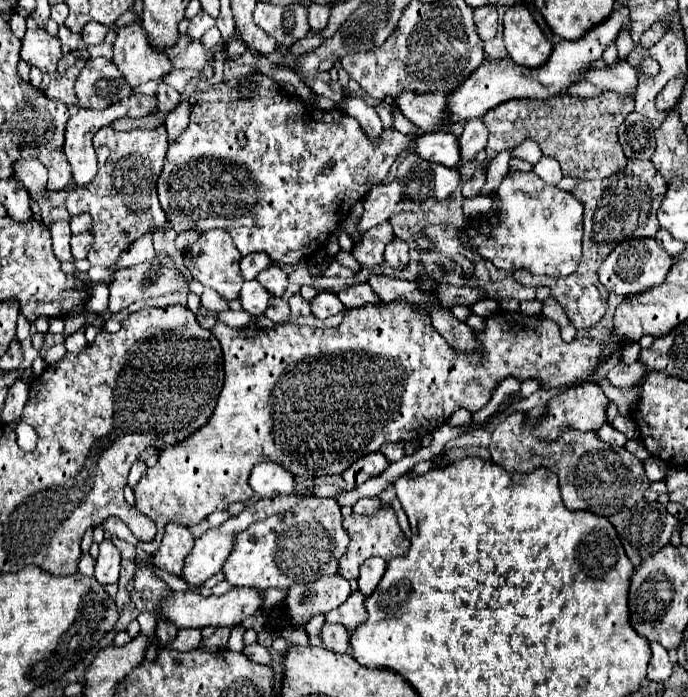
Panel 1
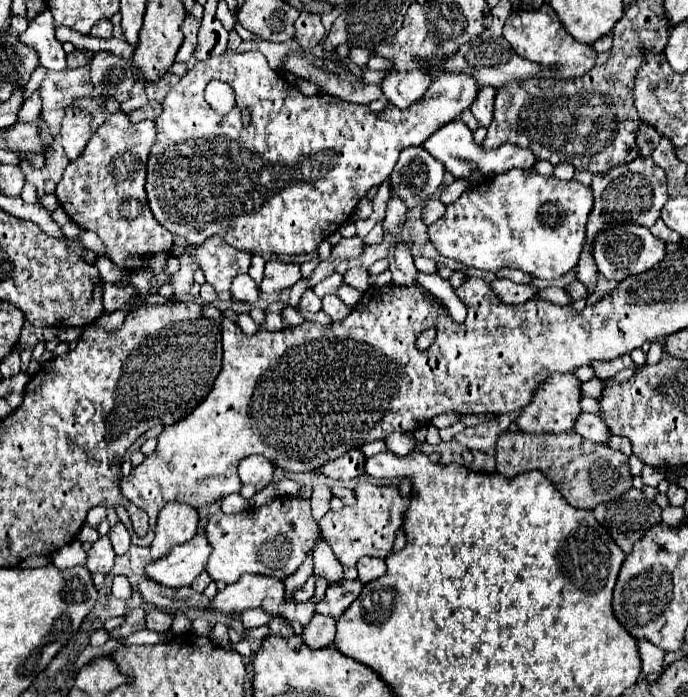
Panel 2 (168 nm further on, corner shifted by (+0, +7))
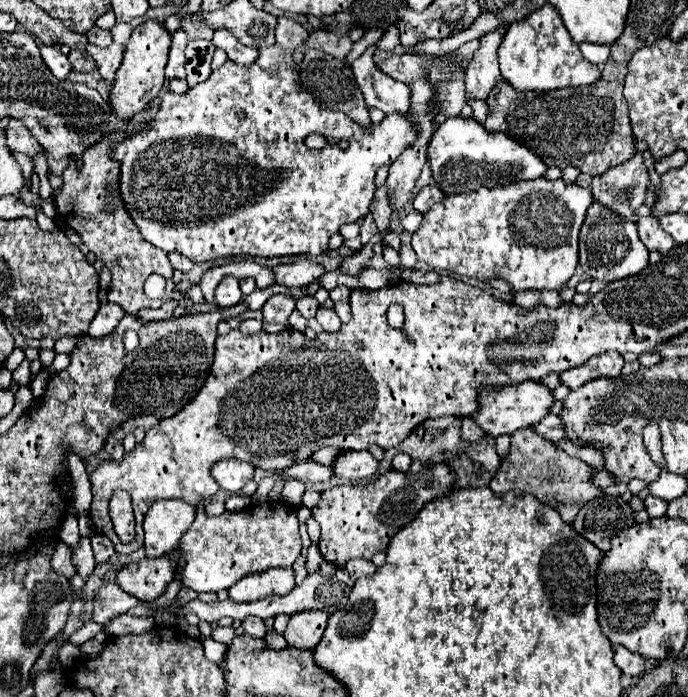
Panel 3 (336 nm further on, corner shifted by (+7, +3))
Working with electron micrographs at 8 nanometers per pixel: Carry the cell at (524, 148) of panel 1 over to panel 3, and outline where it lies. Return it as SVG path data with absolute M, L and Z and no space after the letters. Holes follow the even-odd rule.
M449 117L437 127L429 141L427 157L437 187L447 195L467 193L479 187L507 185L523 179L537 179L543 177L547 169L547 165L535 153L531 153L527 147L519 145L505 133L487 133L485 127L475 119L463 117Z

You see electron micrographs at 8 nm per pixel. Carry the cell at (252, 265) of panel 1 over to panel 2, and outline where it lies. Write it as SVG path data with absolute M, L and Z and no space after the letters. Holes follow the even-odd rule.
M254 255L252 257L252 267L250 267L248 275L254 279L256 285L262 281L262 275L264 275L264 259L260 255Z

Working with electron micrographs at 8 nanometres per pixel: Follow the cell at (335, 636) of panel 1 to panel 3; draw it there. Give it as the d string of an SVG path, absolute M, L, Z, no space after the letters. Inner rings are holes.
M303 611L293 615L283 633L287 643L297 649L313 651L323 637L323 631L327 627L327 617L329 615L325 611Z

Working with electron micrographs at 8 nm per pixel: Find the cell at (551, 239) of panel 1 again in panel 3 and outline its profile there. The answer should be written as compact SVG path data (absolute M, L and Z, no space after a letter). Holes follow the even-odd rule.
M529 179L529 181L515 181L515 183L509 183L509 185L499 185L499 187L481 187L477 191L471 191L471 193L461 193L461 195L447 195L447 199L443 203L437 203L433 205L427 213L425 213L425 219L421 223L421 227L413 233L413 249L417 253L419 259L423 259L429 267L433 269L445 269L445 271L453 271L453 273L459 273L459 275L467 275L467 277L473 277L473 279L505 279L509 281L511 285L511 291L527 291L527 289L551 289L551 291L559 291L567 281L569 277L575 273L575 267L577 267L577 239L579 239L579 229L583 225L583 219L585 219L585 213L587 209L591 207L593 203L593 197L591 197L591 191L589 189L583 189L575 183L565 183L565 181L547 181L547 179Z

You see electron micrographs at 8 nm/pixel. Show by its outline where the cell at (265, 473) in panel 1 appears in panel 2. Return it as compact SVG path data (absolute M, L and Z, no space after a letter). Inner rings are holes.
M262 455L244 457L238 463L240 481L242 483L252 483L258 489L272 483L272 473L274 473L274 465L270 465L270 461L266 461L266 457L262 457Z

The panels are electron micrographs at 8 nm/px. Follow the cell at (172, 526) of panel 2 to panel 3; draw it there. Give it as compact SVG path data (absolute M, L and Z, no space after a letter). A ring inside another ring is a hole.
M163 499L163 501L155 501L147 515L145 515L145 553L147 557L163 557L167 555L171 549L177 549L183 533L191 527L191 523L195 521L195 513L197 509L185 501L177 501L177 499Z

